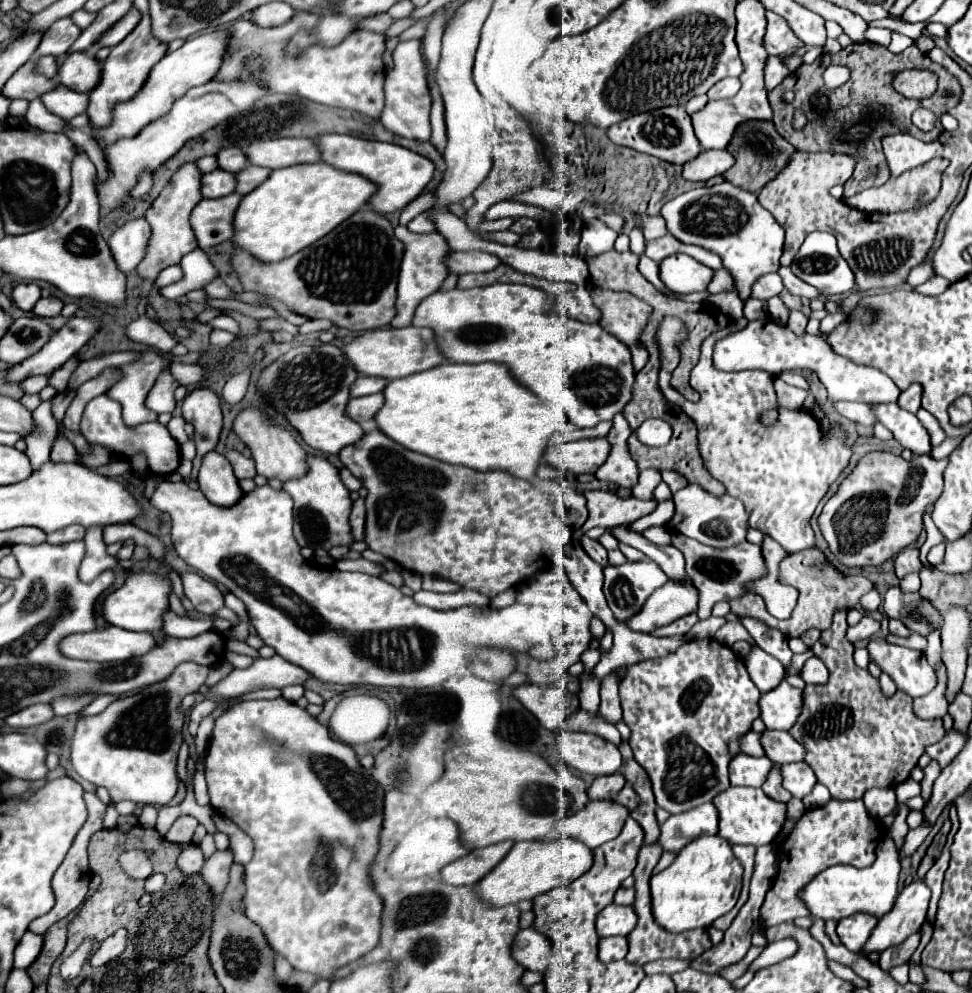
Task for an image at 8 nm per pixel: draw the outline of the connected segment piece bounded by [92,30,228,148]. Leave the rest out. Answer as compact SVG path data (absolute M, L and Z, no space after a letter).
M222 30L206 32L200 36L190 36L182 48L168 52L152 68L152 72L148 74L148 80L144 82L144 88L140 88L140 96L136 96L136 100L128 100L128 104L116 104L116 120L112 120L112 128L104 128L104 132L100 132L100 136L96 136L96 132L92 132L92 138L104 148L106 144L112 144L120 138L138 136L138 132L144 130L152 120L166 116L168 110L172 108L172 104L178 98L182 98L190 88L210 82L222 64L222 56L224 56L226 48L228 48L228 34Z

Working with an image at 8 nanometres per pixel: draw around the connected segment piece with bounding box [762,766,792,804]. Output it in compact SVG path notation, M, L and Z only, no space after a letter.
M774 766L772 772L770 772L770 776L768 776L768 780L764 782L762 790L764 790L766 796L772 796L772 800L780 800L780 802L786 804L786 802L792 798L792 794L790 794L788 790L784 790L780 782L782 782L782 778L780 778L780 770L778 770L778 766Z

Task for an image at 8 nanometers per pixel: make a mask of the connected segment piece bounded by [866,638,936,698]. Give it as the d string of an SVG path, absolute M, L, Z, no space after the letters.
M872 638L866 648L870 660L908 696L924 696L936 686L936 674L922 652L890 644L886 638Z

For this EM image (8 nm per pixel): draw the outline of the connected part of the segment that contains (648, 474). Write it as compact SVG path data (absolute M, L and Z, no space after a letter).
M645 469L640 472L637 485L632 489L632 495L642 500L654 499L653 492L662 481L661 472L656 469Z

